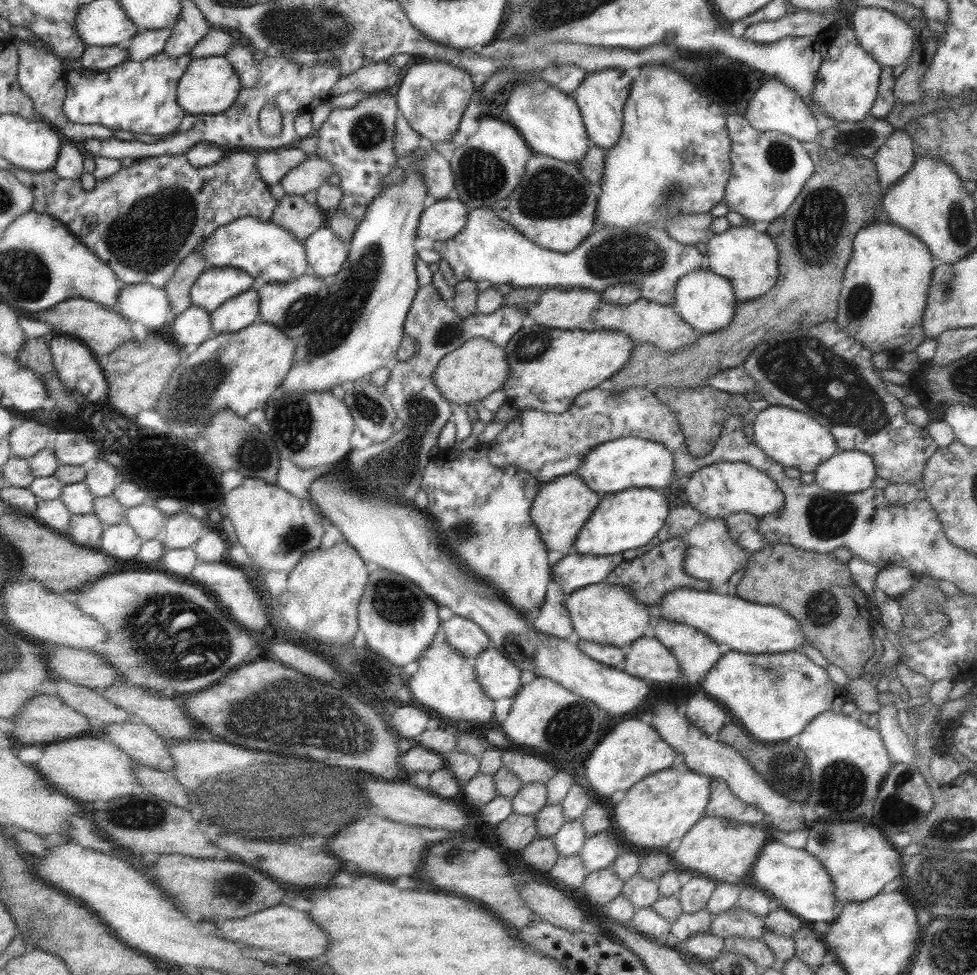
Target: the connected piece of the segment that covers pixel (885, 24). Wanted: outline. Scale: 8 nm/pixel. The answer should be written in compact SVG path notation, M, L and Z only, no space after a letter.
M858 7L856 12L854 12L851 23L850 28L855 32L855 37L860 43L860 46L866 50L866 52L869 52L883 67L898 66L902 64L906 58L911 56L915 32L904 19L899 18L895 13L882 8Z

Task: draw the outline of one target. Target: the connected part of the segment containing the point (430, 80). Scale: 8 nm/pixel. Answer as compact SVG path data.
M422 62L408 68L398 92L396 92L399 113L408 121L408 124L433 146L440 142L452 142L464 109L468 106L474 86L470 74L459 66L452 66L446 62Z

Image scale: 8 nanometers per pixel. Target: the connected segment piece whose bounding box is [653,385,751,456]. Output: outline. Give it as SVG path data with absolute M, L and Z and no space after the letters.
M710 385L686 389L658 386L653 393L676 415L680 430L685 436L687 449L691 455L695 456L708 456L729 416L742 418L751 409L744 395L722 392Z

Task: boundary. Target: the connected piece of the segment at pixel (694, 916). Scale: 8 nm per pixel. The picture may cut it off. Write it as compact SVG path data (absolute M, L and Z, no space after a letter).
M705 908L698 912L691 912L690 914L682 913L671 923L669 940L667 940L666 945L672 949L678 949L693 934L709 932L711 916L712 914Z

